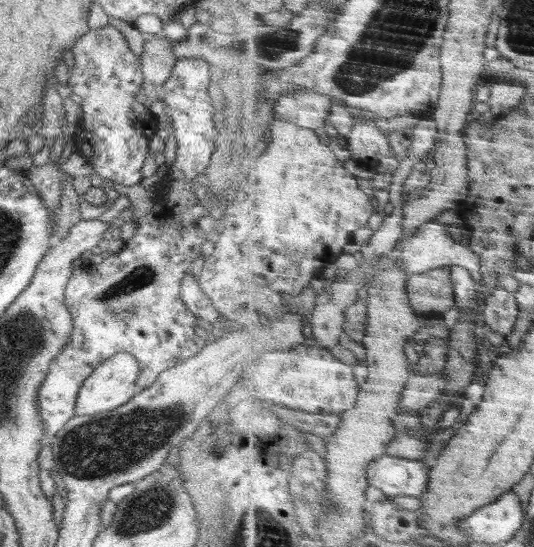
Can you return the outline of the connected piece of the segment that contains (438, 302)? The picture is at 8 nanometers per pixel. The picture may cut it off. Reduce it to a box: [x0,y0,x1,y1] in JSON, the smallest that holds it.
[409,265,456,317]

